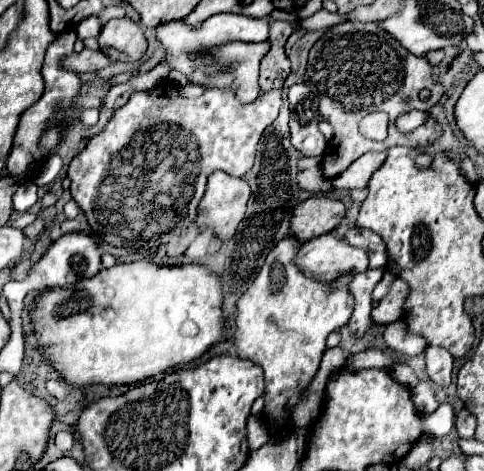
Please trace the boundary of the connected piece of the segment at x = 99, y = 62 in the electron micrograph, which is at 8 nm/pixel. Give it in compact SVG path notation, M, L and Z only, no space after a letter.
M83 48L79 54L63 58L63 66L77 72L77 74L97 72L101 68L107 68L111 62L113 60L109 60L103 50L91 50L91 48Z

